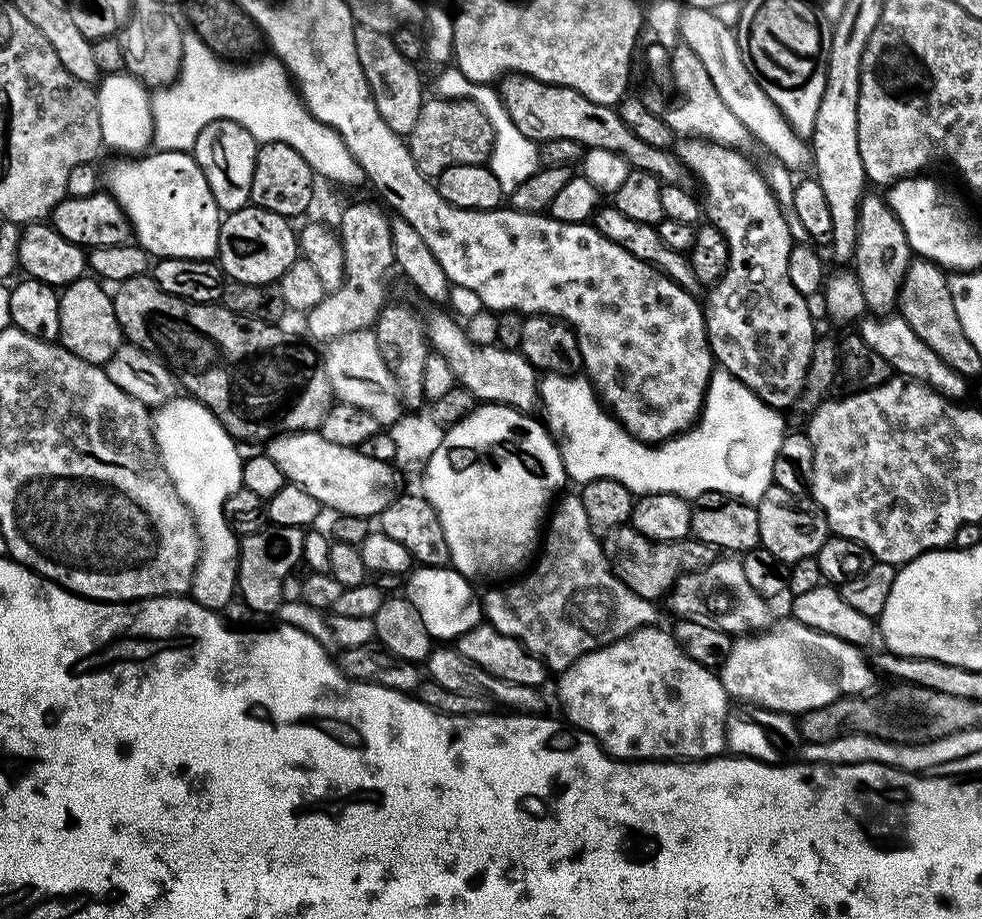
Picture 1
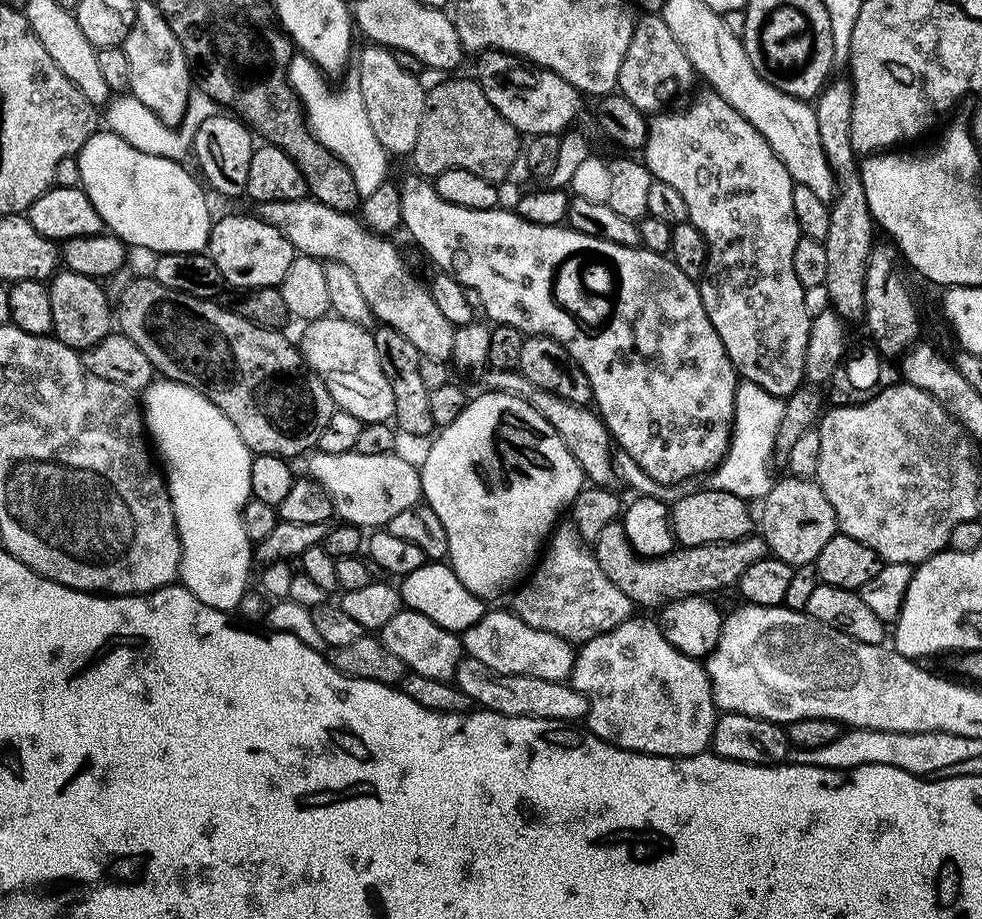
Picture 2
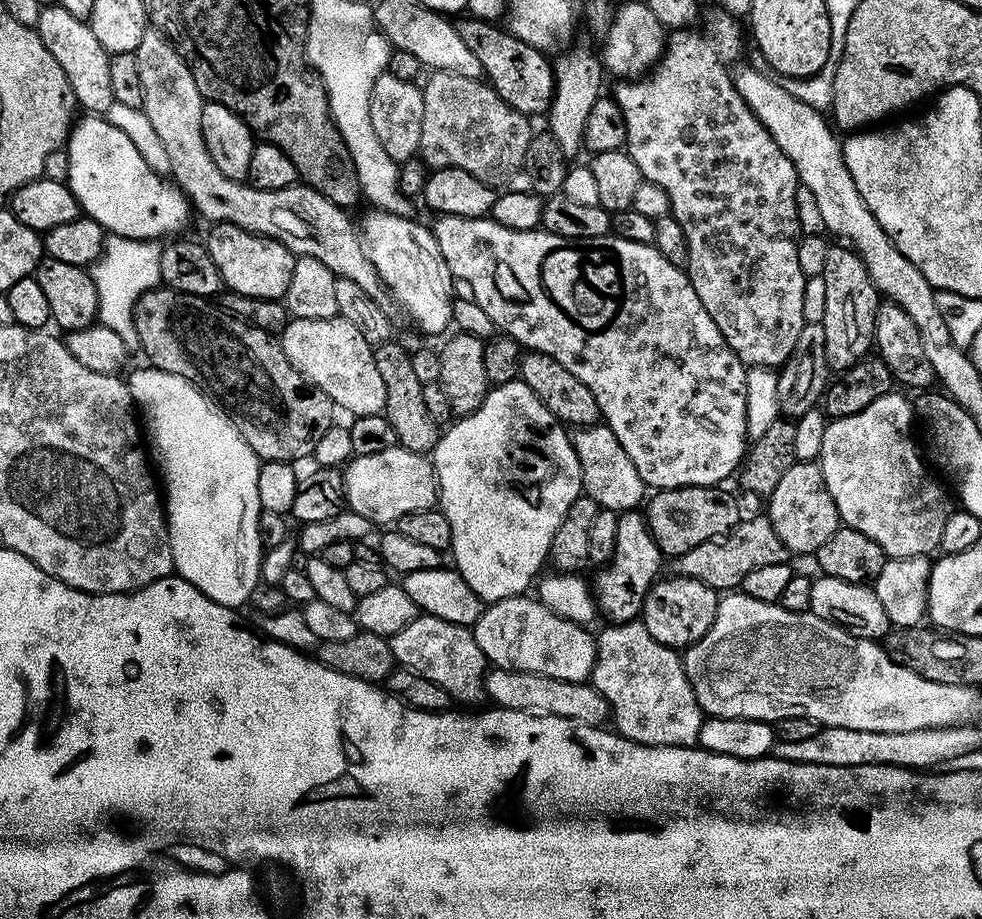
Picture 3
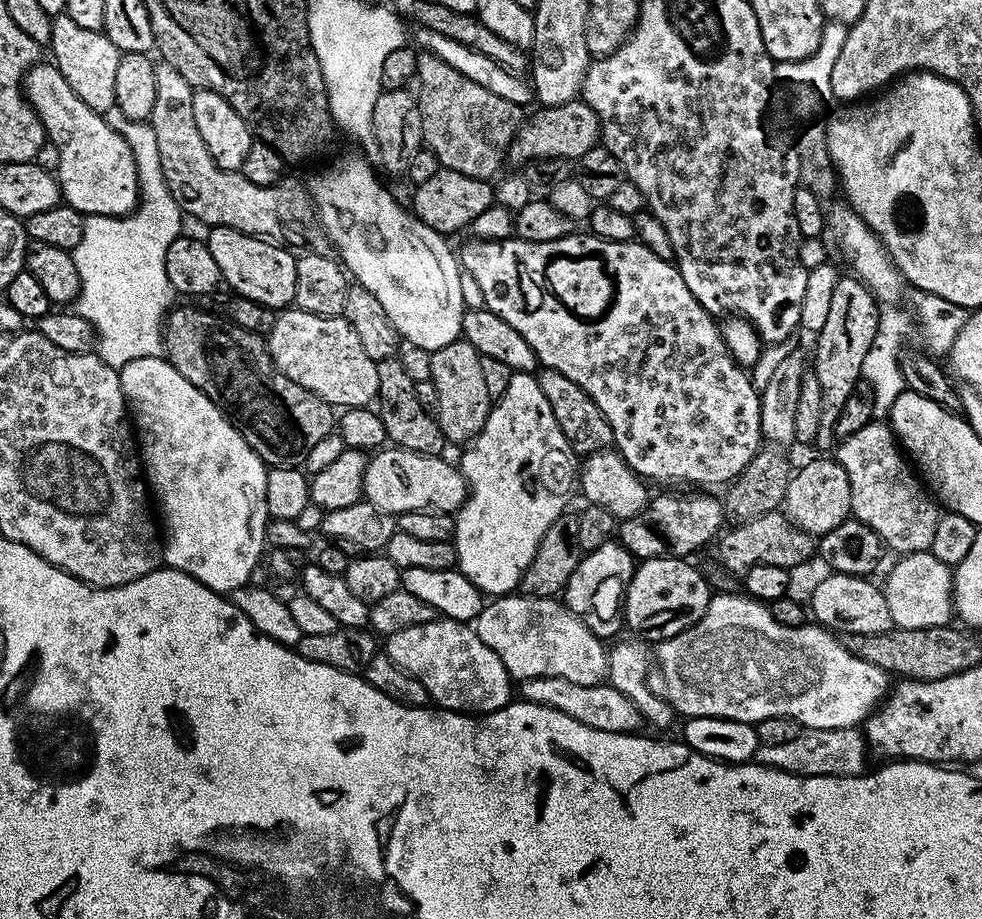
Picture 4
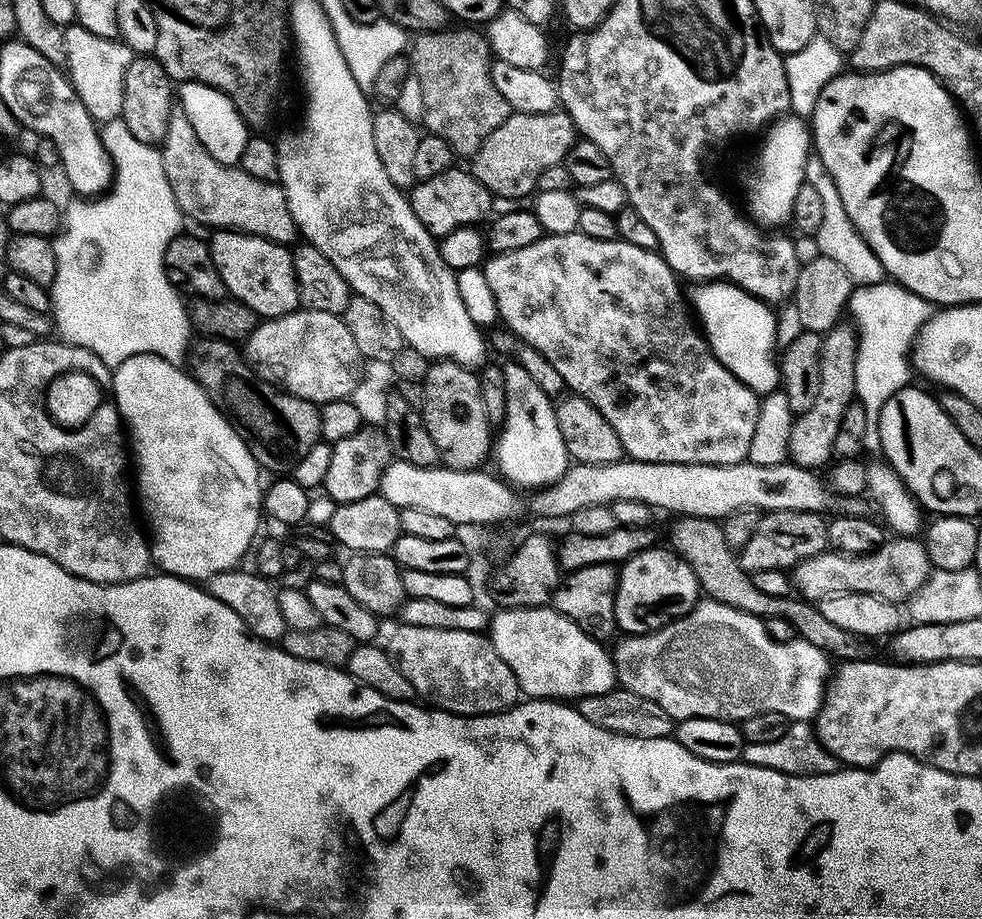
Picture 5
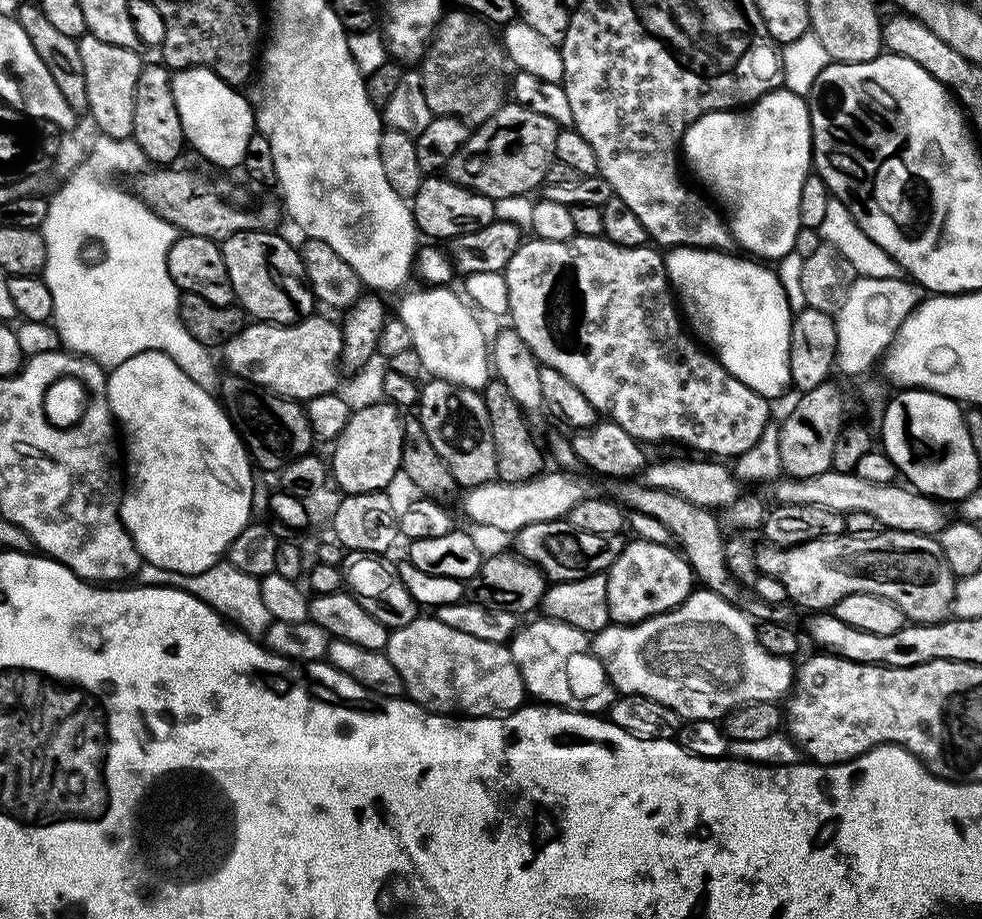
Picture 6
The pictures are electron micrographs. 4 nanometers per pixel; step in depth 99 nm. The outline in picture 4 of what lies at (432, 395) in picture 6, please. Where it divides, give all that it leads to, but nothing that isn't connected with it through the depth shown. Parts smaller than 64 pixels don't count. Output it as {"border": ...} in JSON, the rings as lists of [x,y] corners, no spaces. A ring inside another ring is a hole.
{"border":[[[458,339],[442,346],[430,356],[430,374],[437,391],[436,421],[449,445],[464,444],[476,439],[488,417],[494,398],[484,385],[481,354],[466,339]]]}

